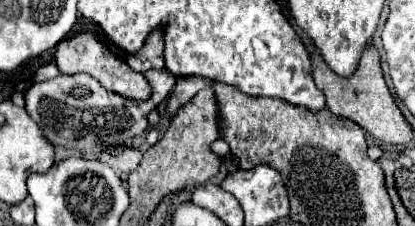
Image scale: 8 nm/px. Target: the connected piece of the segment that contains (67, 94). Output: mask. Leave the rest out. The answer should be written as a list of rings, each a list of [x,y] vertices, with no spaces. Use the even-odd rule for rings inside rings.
[[[77,73],[31,85],[25,91],[25,109],[51,143],[79,151],[87,159],[97,159],[101,153],[117,155],[129,147],[147,129],[147,113],[153,103],[149,99],[129,101],[107,91],[95,77]]]

